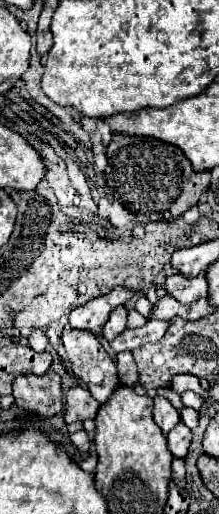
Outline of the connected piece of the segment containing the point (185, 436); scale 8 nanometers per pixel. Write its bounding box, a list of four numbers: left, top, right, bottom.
[168,424,192,458]

